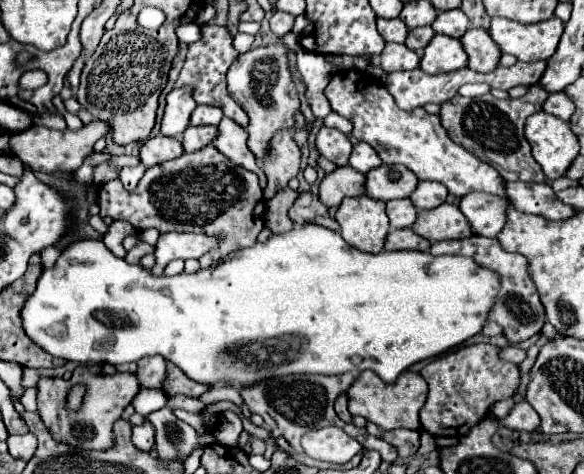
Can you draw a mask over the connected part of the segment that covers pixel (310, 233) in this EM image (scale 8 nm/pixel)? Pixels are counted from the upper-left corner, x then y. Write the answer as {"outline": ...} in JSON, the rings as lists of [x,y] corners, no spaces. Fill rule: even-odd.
{"outline":[[[306,224],[306,226],[294,226],[286,234],[272,234],[266,242],[256,242],[254,246],[246,250],[236,250],[230,256],[222,258],[222,262],[216,262],[214,266],[206,270],[198,270],[194,274],[176,274],[176,276],[154,276],[150,270],[146,270],[140,264],[128,264],[124,258],[114,256],[104,242],[100,240],[80,240],[70,244],[62,256],[56,260],[54,268],[48,268],[42,272],[38,286],[34,294],[26,300],[22,308],[22,326],[26,336],[34,344],[38,344],[48,354],[76,362],[76,364],[128,364],[138,362],[144,356],[162,356],[164,360],[176,364],[190,380],[200,382],[208,388],[216,388],[220,384],[246,388],[254,386],[258,382],[270,380],[270,378],[282,378],[290,374],[324,374],[324,376],[340,376],[350,370],[372,370],[376,372],[384,382],[394,382],[404,370],[408,370],[412,364],[438,356],[446,352],[452,346],[462,344],[470,336],[478,334],[486,322],[486,316],[494,304],[494,298],[498,296],[498,274],[492,270],[486,270],[484,266],[478,266],[472,262],[472,258],[464,256],[432,256],[428,252],[416,252],[416,250],[398,250],[398,252],[386,252],[380,254],[368,254],[360,252],[358,248],[350,246],[338,232],[326,230],[318,224]]]}

